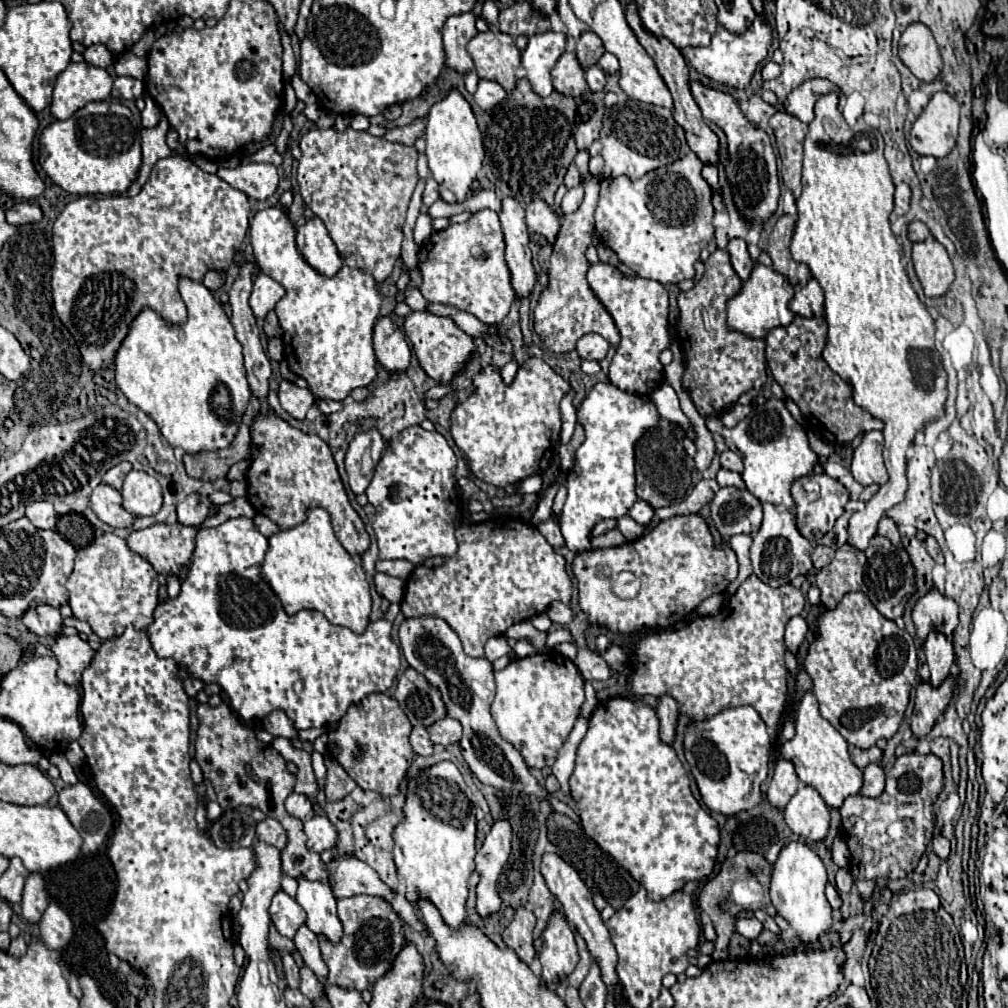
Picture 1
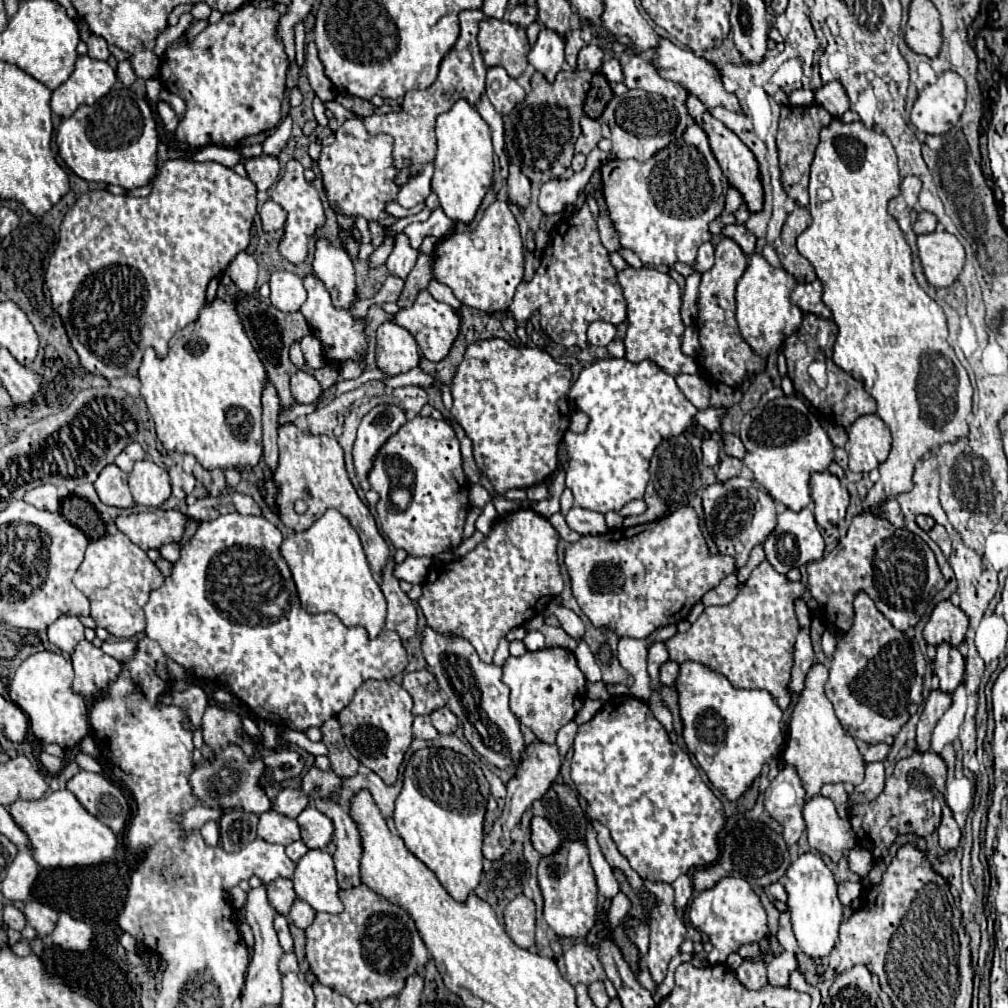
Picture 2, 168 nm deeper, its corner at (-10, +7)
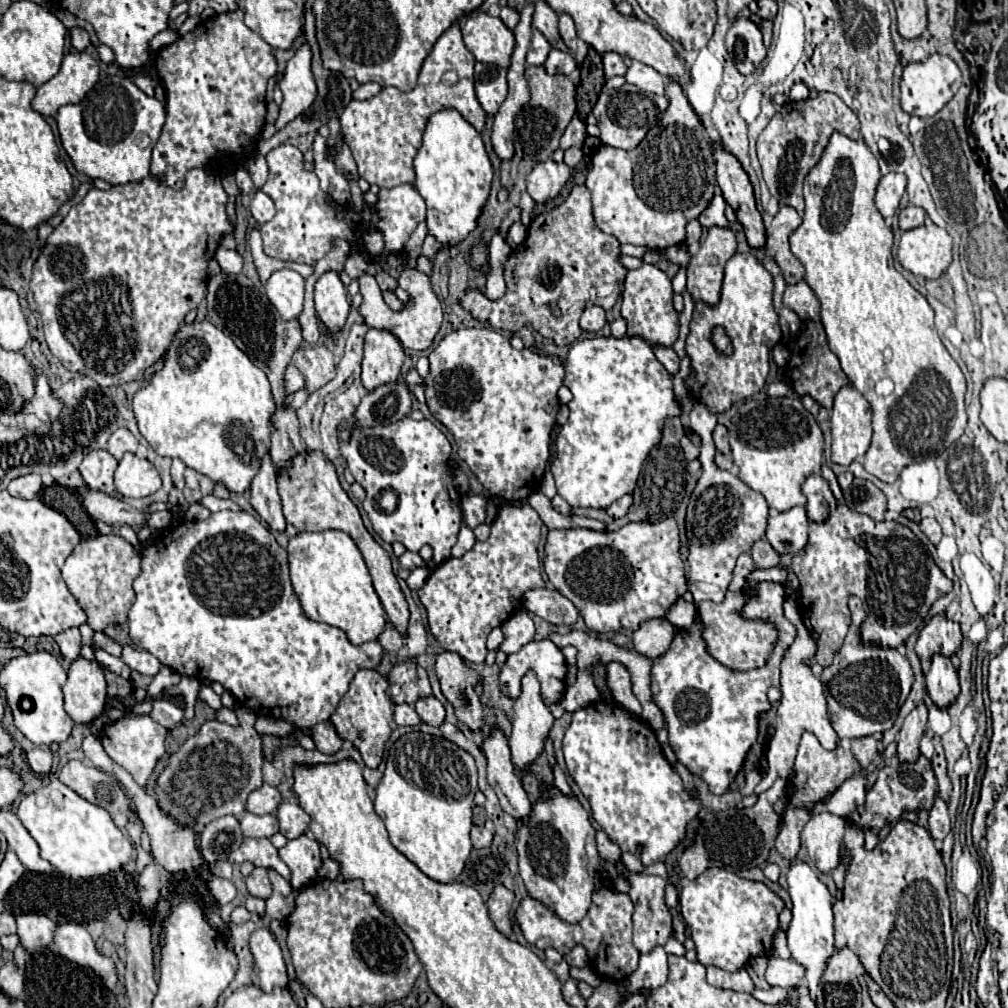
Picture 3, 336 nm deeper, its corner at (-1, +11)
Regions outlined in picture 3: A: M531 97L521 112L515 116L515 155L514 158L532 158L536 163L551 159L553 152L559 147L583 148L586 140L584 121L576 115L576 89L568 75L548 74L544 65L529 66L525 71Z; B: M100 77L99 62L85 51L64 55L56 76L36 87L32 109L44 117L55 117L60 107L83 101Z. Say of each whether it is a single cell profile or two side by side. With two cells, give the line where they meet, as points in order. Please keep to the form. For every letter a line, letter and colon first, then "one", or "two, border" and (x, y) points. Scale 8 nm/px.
A: two, border (575, 114), (561, 133), (558, 140), (559, 146)
B: one

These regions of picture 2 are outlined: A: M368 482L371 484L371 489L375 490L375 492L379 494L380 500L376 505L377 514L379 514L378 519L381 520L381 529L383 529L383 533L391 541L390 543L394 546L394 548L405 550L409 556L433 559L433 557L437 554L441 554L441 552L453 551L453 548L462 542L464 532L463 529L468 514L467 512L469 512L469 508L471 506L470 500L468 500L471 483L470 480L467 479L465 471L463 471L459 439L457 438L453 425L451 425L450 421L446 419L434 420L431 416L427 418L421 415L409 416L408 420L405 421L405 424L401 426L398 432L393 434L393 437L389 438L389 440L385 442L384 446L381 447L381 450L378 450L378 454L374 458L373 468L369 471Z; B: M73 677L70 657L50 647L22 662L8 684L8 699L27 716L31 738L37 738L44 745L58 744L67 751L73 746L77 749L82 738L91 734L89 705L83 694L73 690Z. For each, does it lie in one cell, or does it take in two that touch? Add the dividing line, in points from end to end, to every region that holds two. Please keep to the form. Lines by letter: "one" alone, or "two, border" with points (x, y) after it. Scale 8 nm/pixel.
A: one
B: one

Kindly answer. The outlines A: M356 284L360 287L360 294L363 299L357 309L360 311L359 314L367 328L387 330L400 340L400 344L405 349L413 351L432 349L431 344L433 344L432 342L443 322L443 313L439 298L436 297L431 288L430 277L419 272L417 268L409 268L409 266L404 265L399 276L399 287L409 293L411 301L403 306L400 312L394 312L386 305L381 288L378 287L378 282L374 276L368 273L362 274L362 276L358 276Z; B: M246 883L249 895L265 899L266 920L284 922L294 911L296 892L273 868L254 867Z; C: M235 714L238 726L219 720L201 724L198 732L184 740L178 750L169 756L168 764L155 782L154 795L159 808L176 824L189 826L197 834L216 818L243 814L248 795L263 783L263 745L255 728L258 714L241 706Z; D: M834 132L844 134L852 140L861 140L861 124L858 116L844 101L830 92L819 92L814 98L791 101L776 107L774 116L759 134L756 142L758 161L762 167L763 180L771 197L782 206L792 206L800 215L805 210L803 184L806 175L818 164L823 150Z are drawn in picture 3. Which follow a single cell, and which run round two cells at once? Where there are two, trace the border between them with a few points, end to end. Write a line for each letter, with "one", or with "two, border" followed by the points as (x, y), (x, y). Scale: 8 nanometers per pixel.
A: one
B: two, border (267, 869), (271, 892), (265, 899)
C: one
D: one

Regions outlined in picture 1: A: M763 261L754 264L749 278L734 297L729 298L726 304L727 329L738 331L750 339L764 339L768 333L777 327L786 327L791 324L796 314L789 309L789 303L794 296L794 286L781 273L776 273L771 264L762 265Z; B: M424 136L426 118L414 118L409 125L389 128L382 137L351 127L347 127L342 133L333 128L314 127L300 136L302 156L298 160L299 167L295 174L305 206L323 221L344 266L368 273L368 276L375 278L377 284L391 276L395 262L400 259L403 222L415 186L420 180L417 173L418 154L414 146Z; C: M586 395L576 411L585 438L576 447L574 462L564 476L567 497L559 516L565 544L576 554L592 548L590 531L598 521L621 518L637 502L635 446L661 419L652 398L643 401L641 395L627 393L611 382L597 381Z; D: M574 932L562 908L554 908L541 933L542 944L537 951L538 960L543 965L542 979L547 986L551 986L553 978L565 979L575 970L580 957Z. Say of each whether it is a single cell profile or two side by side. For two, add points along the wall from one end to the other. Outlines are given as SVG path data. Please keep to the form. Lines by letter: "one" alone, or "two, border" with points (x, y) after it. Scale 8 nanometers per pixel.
A: one
B: two, border (382, 136), (384, 139), (392, 142), (413, 146)
C: one
D: one

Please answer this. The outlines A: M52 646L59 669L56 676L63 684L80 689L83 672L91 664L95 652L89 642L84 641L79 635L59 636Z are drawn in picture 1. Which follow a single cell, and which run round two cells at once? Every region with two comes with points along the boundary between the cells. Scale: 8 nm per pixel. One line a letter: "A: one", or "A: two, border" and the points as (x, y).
A: one

